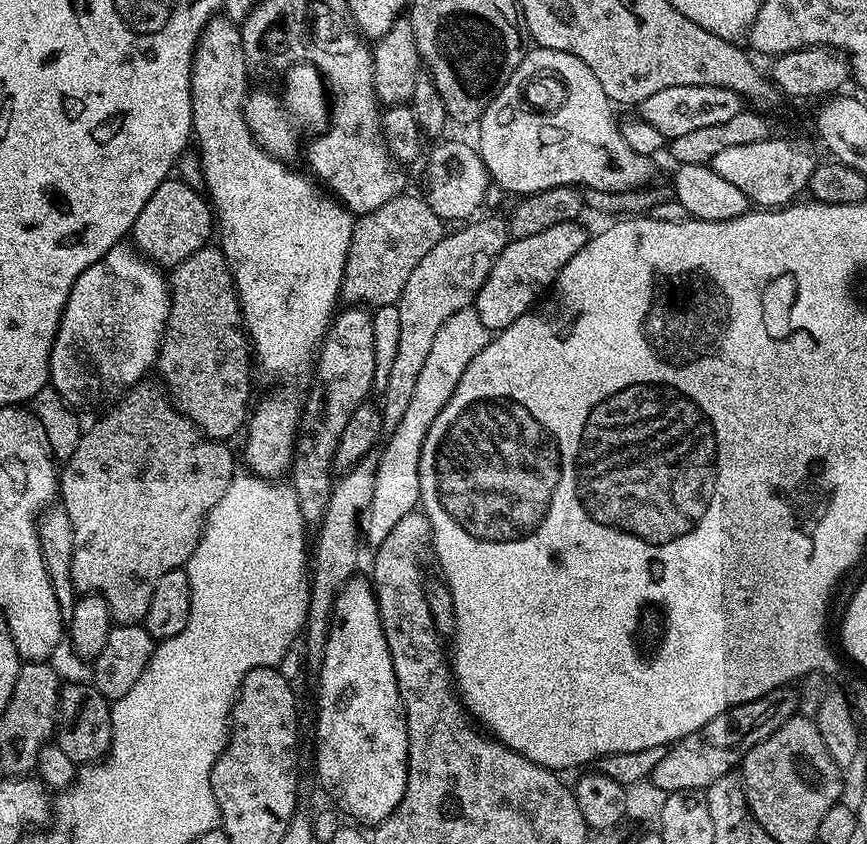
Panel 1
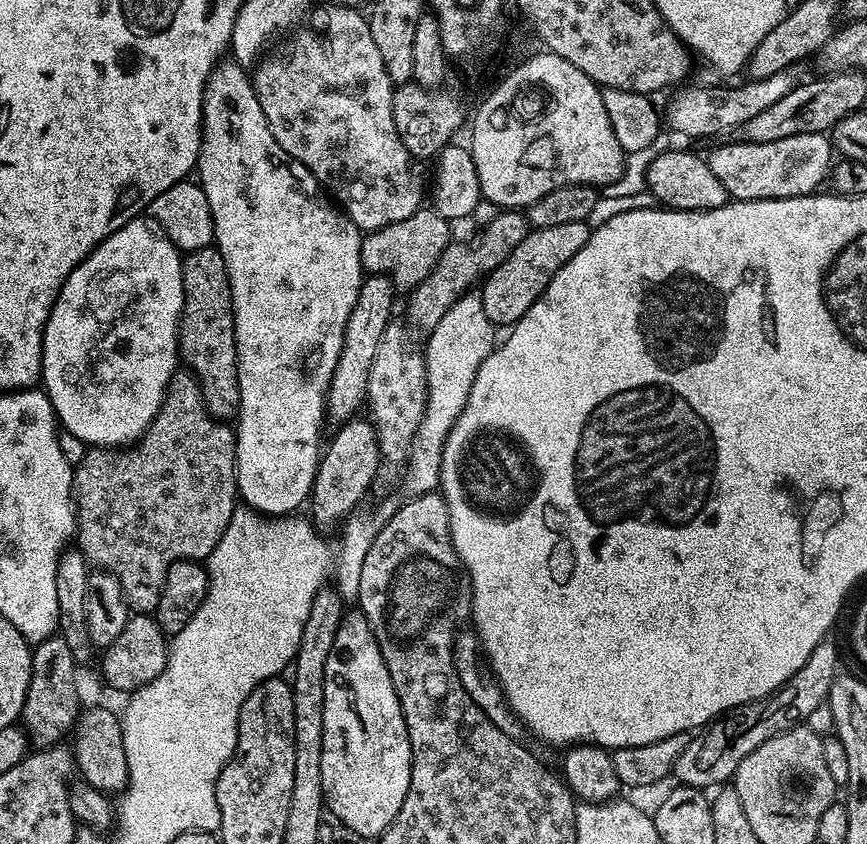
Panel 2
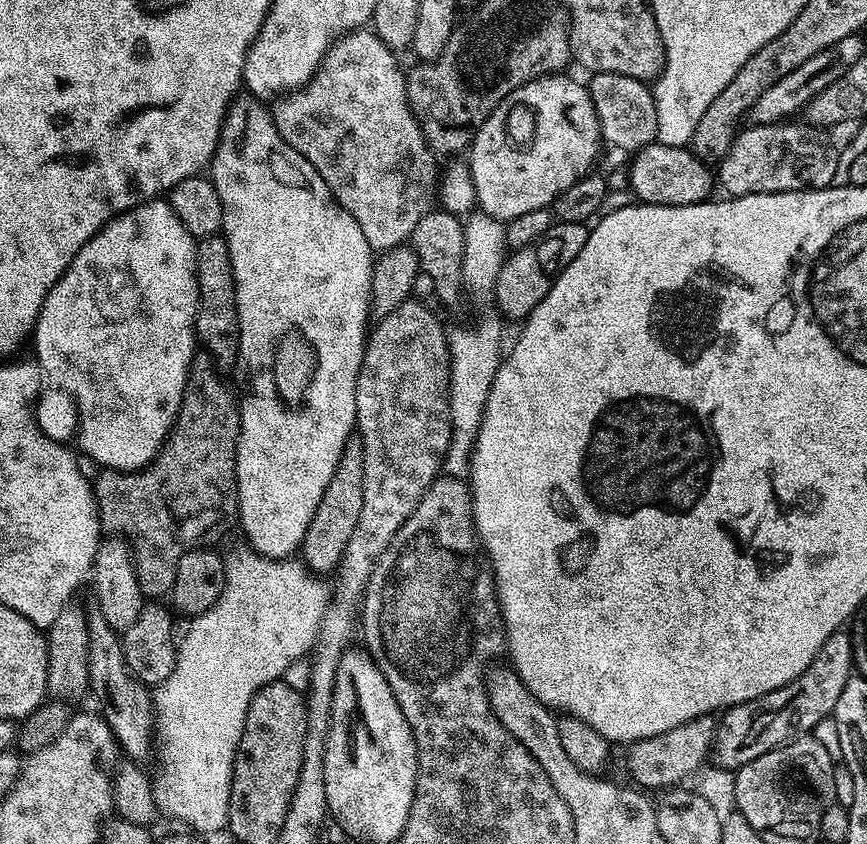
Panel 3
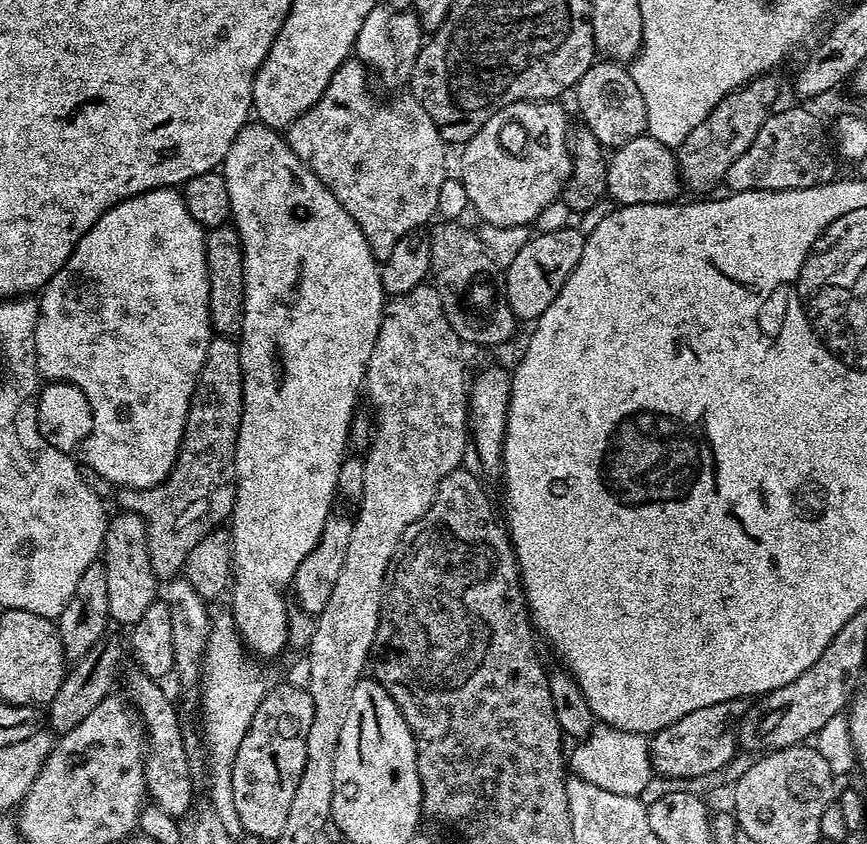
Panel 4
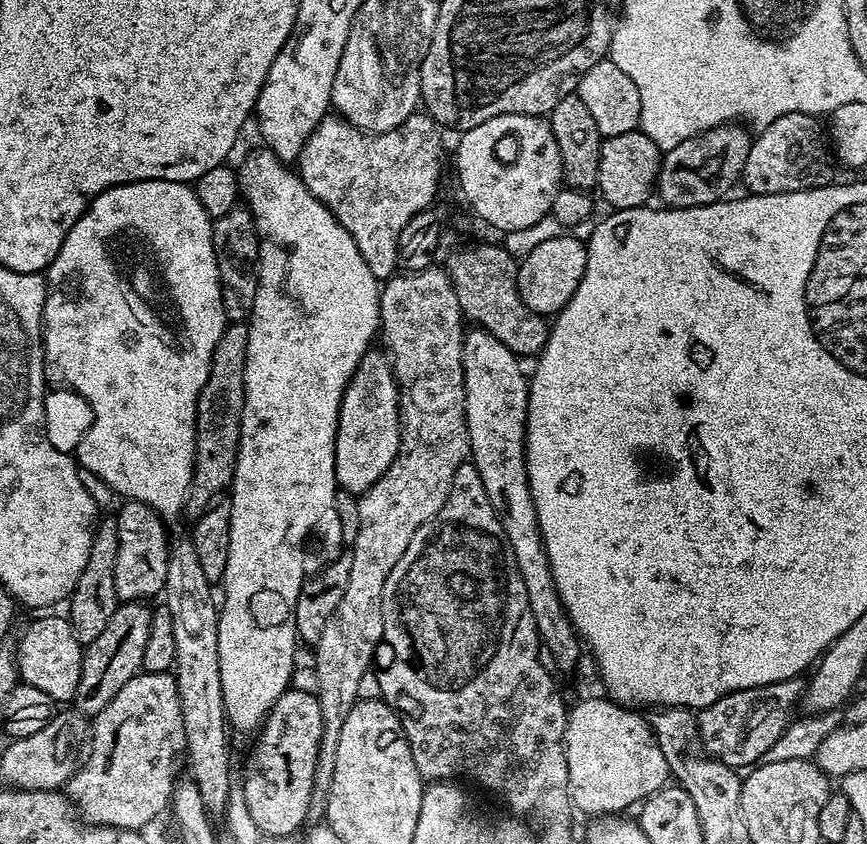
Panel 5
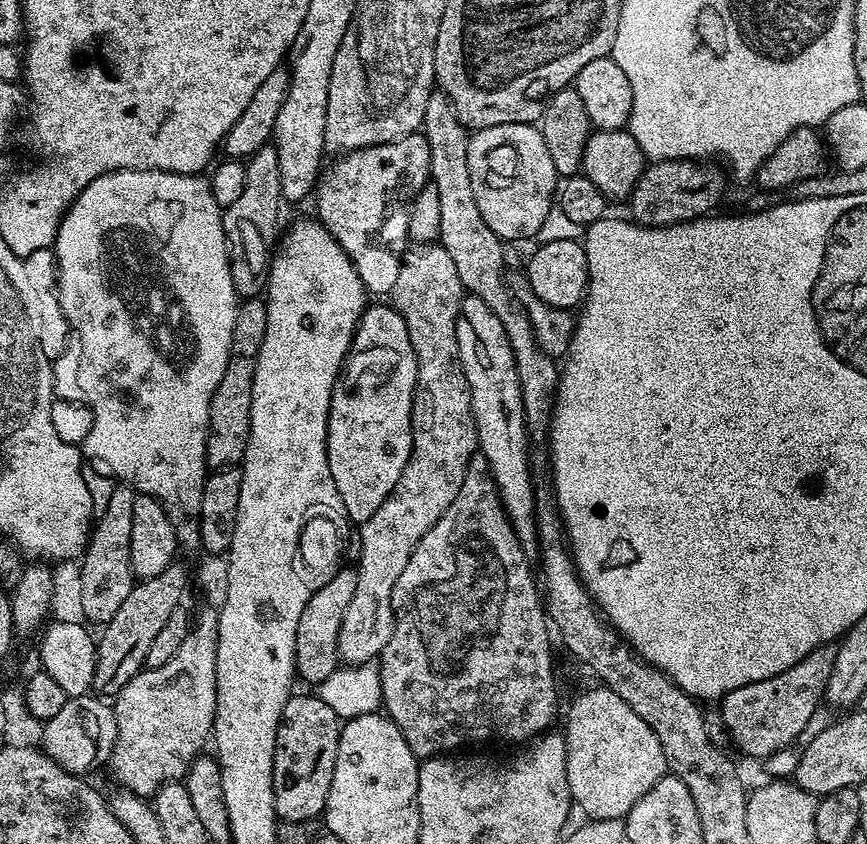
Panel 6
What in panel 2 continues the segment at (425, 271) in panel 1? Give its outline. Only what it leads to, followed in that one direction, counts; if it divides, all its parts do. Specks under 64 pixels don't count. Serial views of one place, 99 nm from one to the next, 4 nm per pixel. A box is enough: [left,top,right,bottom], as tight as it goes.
[408,210,530,330]

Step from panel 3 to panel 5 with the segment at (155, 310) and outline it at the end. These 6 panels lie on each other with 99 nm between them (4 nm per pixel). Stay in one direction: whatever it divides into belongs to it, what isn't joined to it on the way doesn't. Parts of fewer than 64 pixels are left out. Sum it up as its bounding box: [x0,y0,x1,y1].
[42,180,229,522]

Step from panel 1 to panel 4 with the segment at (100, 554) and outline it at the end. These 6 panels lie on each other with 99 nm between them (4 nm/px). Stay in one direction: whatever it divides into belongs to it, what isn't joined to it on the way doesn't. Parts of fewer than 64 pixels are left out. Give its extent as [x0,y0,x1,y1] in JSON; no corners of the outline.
[116,335,244,581]

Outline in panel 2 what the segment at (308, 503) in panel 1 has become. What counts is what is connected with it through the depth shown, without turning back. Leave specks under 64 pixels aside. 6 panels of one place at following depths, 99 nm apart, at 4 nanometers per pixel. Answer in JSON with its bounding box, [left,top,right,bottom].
[326,274,398,426]

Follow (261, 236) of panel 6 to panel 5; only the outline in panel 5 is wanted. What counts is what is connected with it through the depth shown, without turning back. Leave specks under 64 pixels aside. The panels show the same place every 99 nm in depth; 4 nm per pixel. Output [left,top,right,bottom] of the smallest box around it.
[212,206,260,322]

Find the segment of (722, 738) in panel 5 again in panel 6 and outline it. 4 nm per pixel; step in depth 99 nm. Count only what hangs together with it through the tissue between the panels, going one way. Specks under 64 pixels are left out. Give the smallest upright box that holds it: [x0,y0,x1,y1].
[720,646,837,757]

